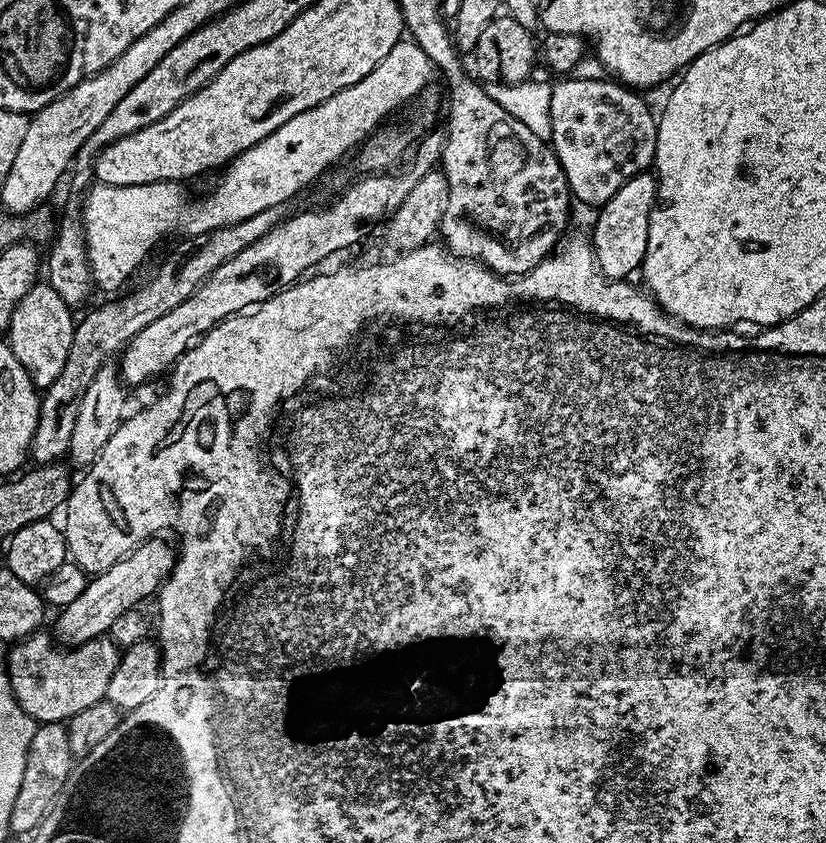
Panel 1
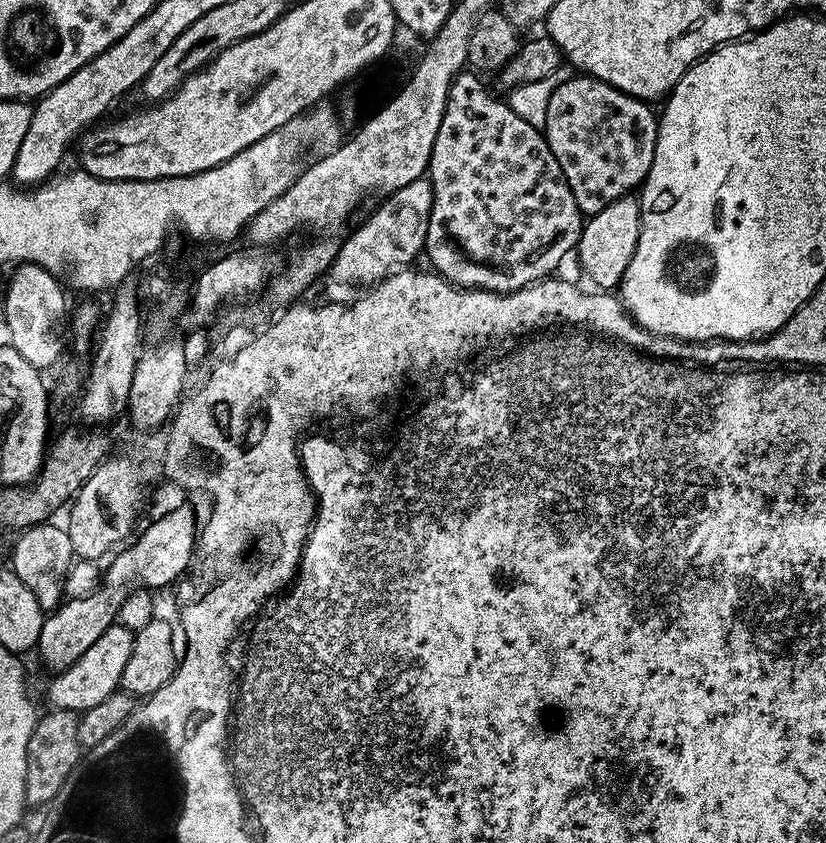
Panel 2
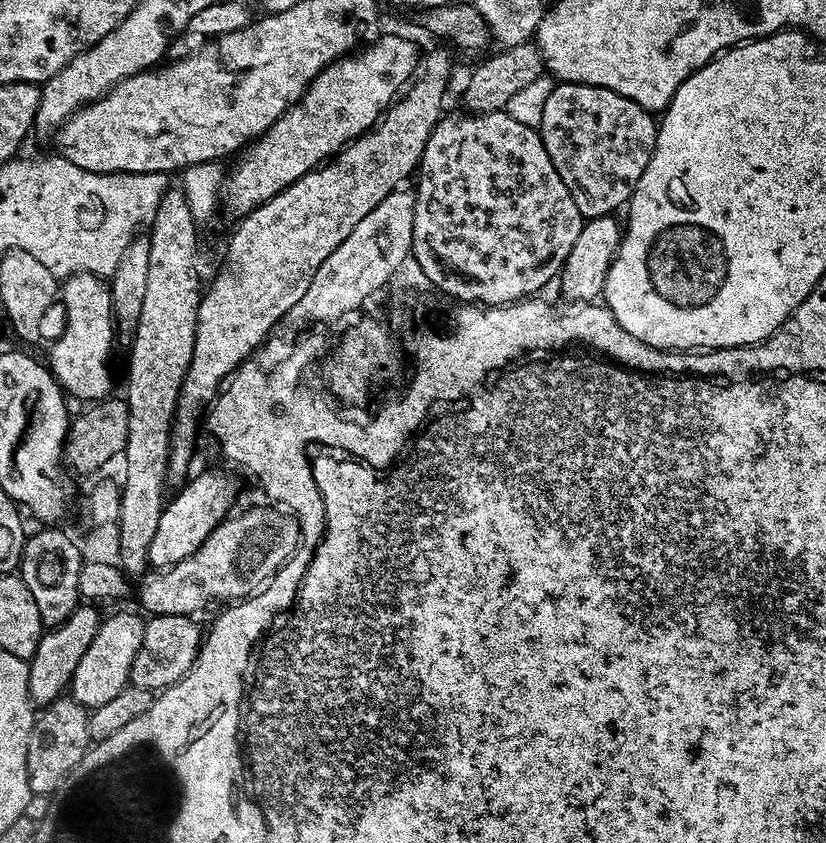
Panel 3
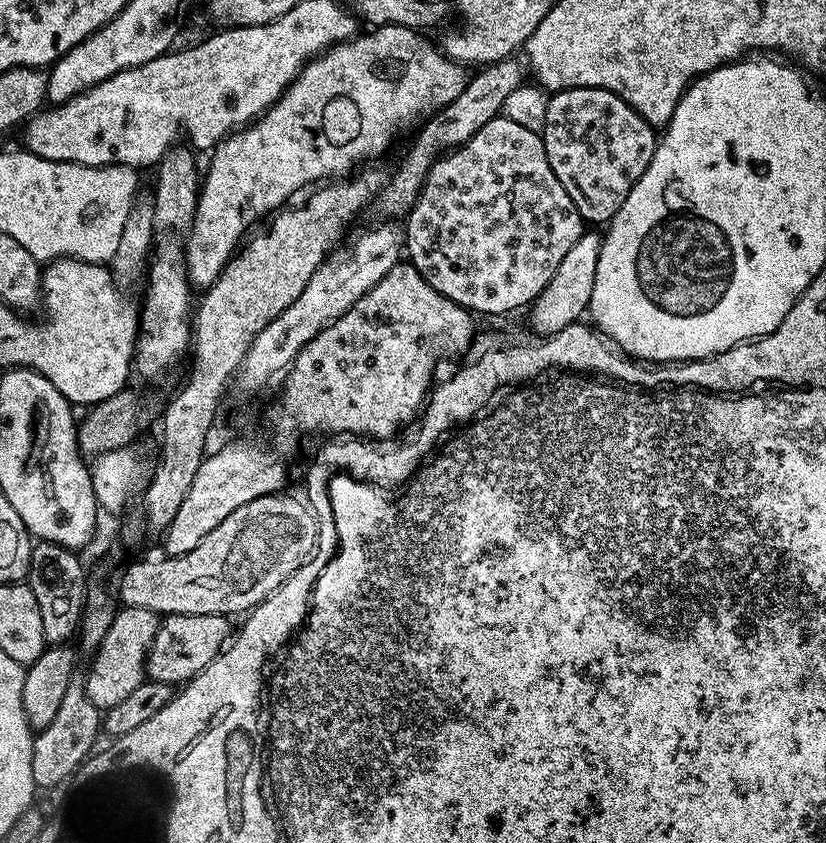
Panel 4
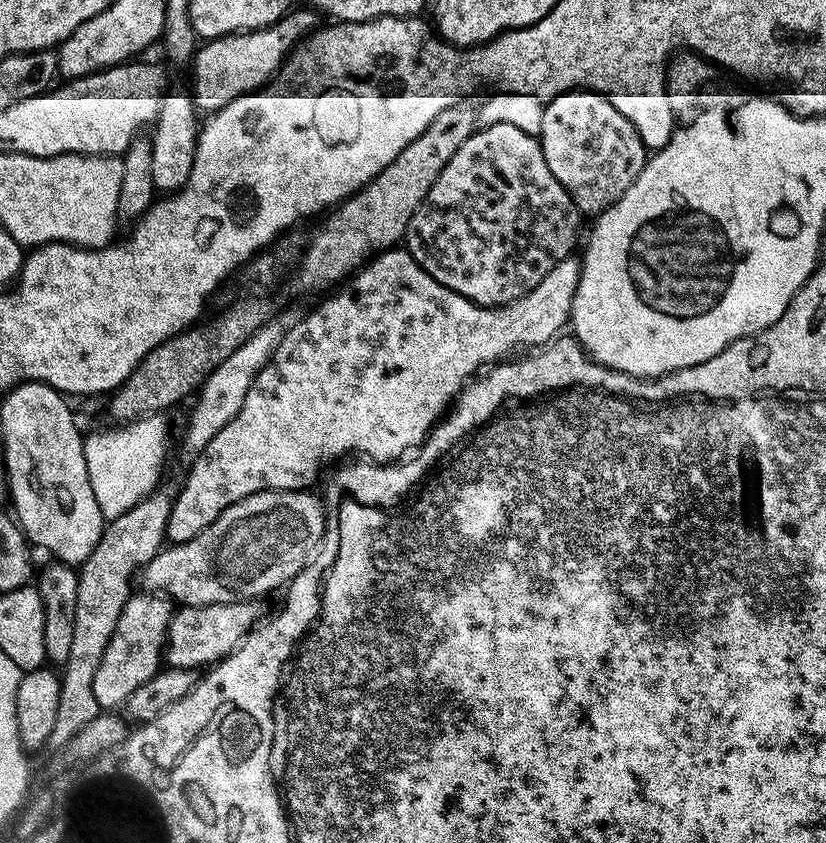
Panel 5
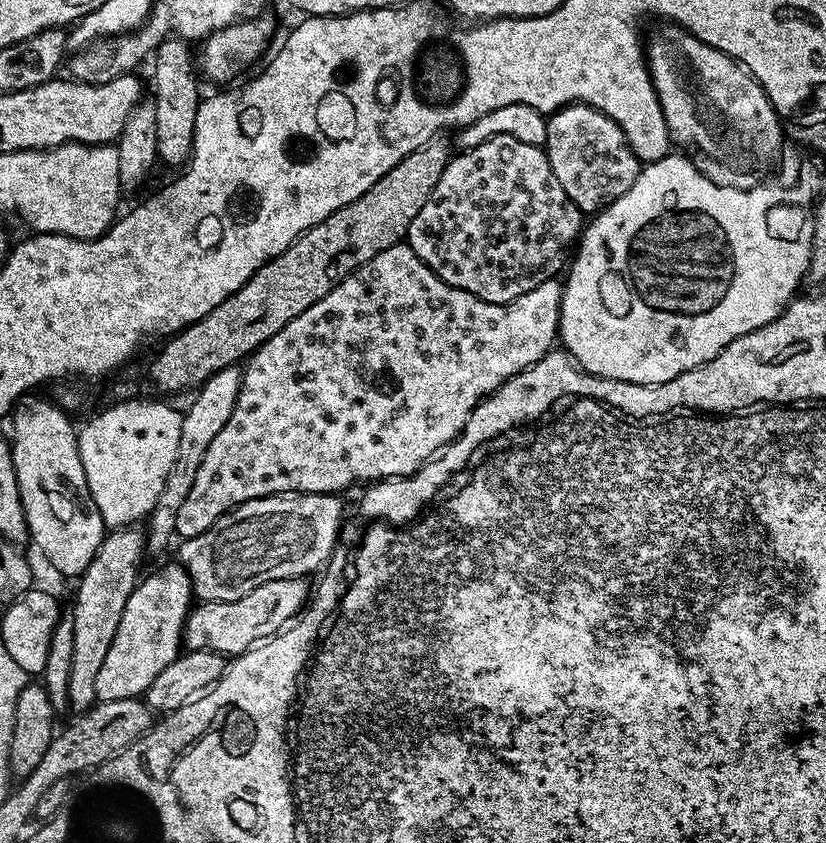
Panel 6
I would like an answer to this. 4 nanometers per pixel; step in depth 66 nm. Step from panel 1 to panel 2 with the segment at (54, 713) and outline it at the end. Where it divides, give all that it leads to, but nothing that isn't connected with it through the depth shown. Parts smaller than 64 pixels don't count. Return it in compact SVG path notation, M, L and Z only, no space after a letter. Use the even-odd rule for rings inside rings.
M108 628L106 634L102 634L102 638L98 638L98 642L94 642L94 646L90 646L86 654L78 658L78 662L74 662L74 666L55 673L51 677L52 685L48 688L49 698L56 703L53 705L65 712L77 714L83 714L90 708L101 707L105 703L104 699L111 694L112 687L115 689L120 683L120 669L126 666L126 658L130 658L132 637L133 633L126 628Z

